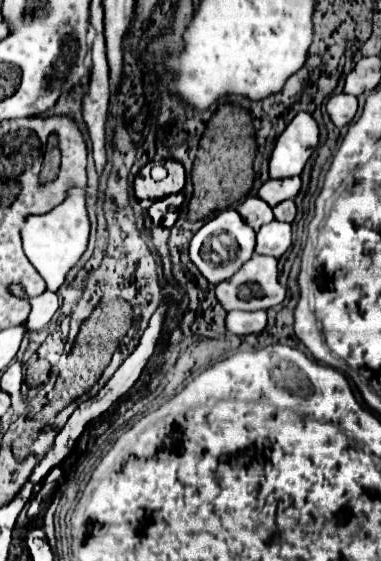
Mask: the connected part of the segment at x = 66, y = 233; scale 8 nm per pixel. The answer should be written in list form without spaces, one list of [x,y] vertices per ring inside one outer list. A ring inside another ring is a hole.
[[[69,188],[67,198],[51,212],[41,216],[29,216],[21,230],[21,238],[27,258],[35,266],[35,270],[43,276],[47,290],[57,292],[57,288],[65,282],[65,274],[77,264],[81,254],[87,250],[89,218],[85,210],[85,190]]]

